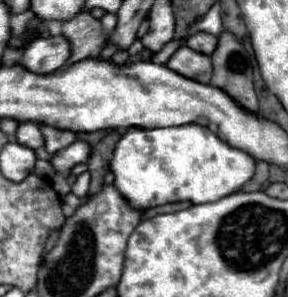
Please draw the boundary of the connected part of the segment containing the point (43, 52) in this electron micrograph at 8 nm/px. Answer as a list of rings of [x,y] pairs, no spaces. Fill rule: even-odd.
[[[64,36],[36,38],[24,48],[20,66],[24,66],[34,74],[50,74],[62,68],[68,56],[70,56],[70,48]]]

